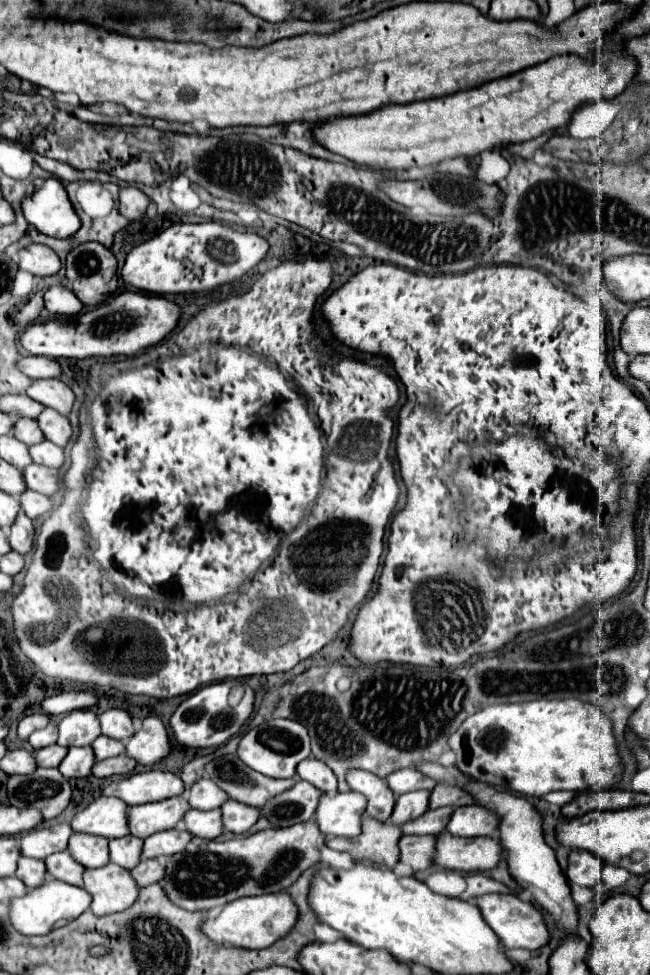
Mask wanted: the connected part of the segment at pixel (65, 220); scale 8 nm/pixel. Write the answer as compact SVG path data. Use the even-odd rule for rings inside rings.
M47 178L33 194L21 200L25 220L41 234L53 238L69 238L81 226L63 184L57 178Z

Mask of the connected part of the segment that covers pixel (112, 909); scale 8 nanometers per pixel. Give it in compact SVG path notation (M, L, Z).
M111 862L95 870L85 870L83 882L85 890L93 896L89 910L95 916L121 912L129 908L139 894L139 888L133 882L131 874Z

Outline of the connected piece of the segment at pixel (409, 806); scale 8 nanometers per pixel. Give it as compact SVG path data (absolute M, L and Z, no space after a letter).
M415 790L415 792L401 794L397 798L393 814L391 814L393 824L401 826L409 820L419 818L427 810L427 804L429 804L429 790Z

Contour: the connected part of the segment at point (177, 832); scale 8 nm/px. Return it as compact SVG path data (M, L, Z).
M181 826L171 828L171 830L161 830L161 832L155 832L149 838L145 838L141 856L143 858L157 858L161 854L173 856L177 852L183 852L189 840L191 840L191 834Z

